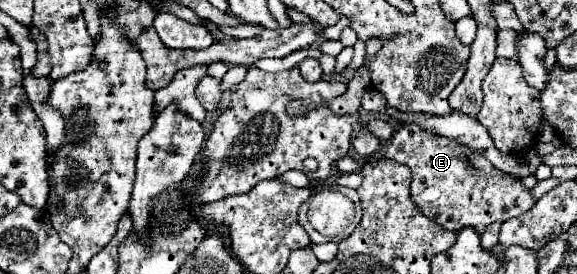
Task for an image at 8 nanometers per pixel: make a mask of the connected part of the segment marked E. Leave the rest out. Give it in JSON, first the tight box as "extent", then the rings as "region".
{"extent":[386,124,536,234],"region":[[[416,124],[400,126],[398,132],[394,132],[386,158],[406,164],[412,170],[412,200],[424,216],[452,232],[472,226],[482,234],[488,224],[520,216],[536,202],[520,180],[506,178],[478,150],[462,146],[450,138],[434,136]]]}

